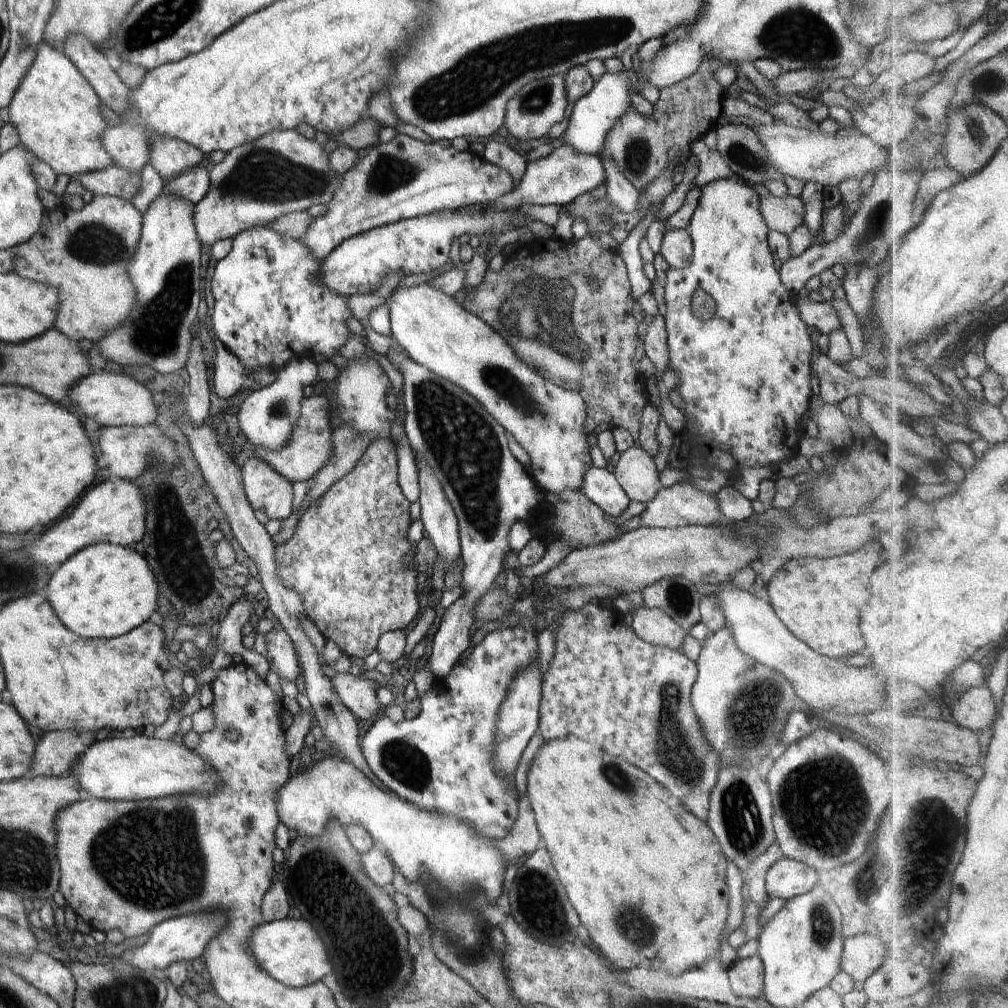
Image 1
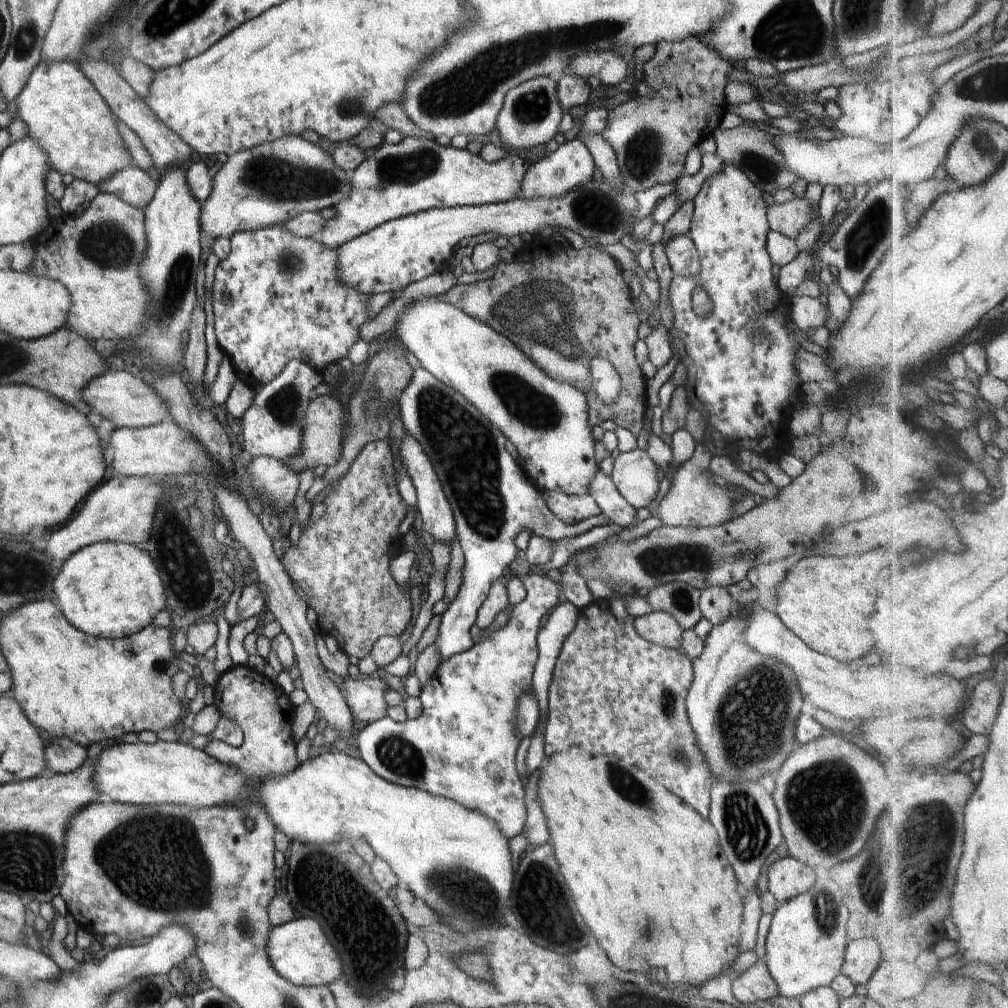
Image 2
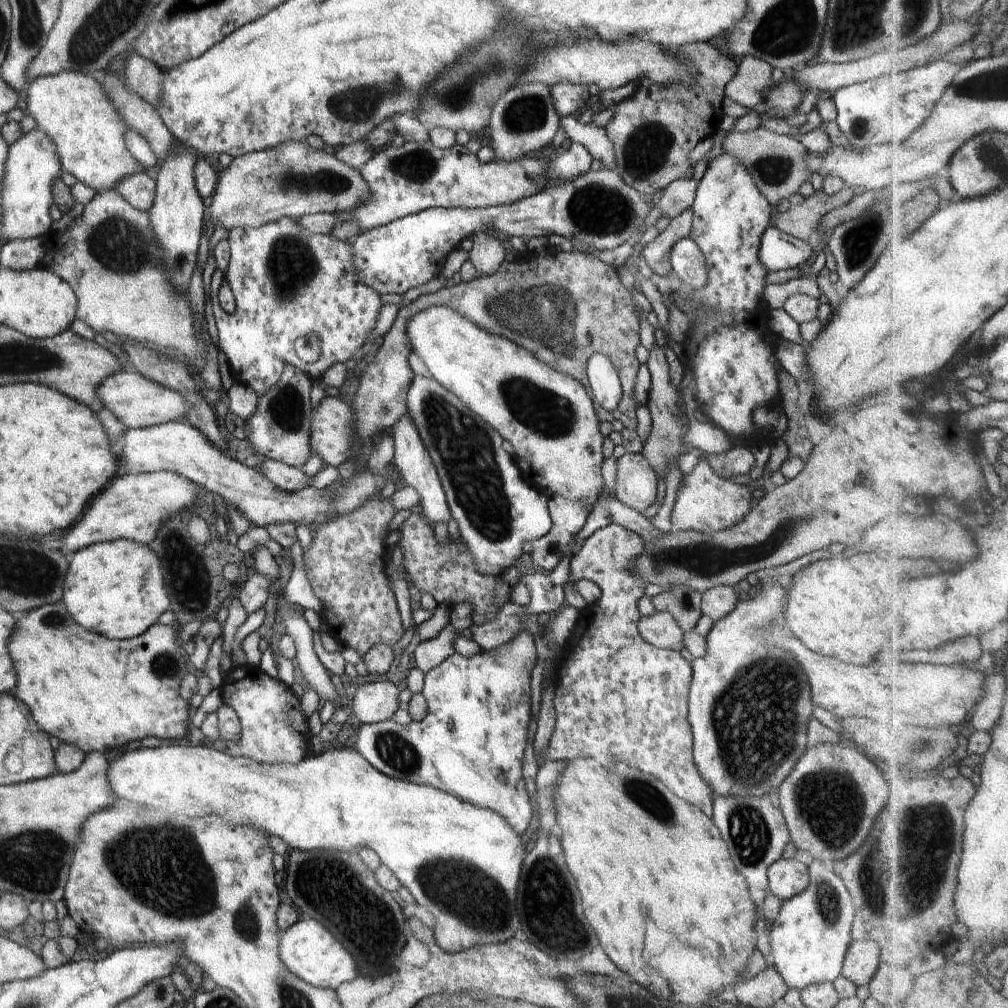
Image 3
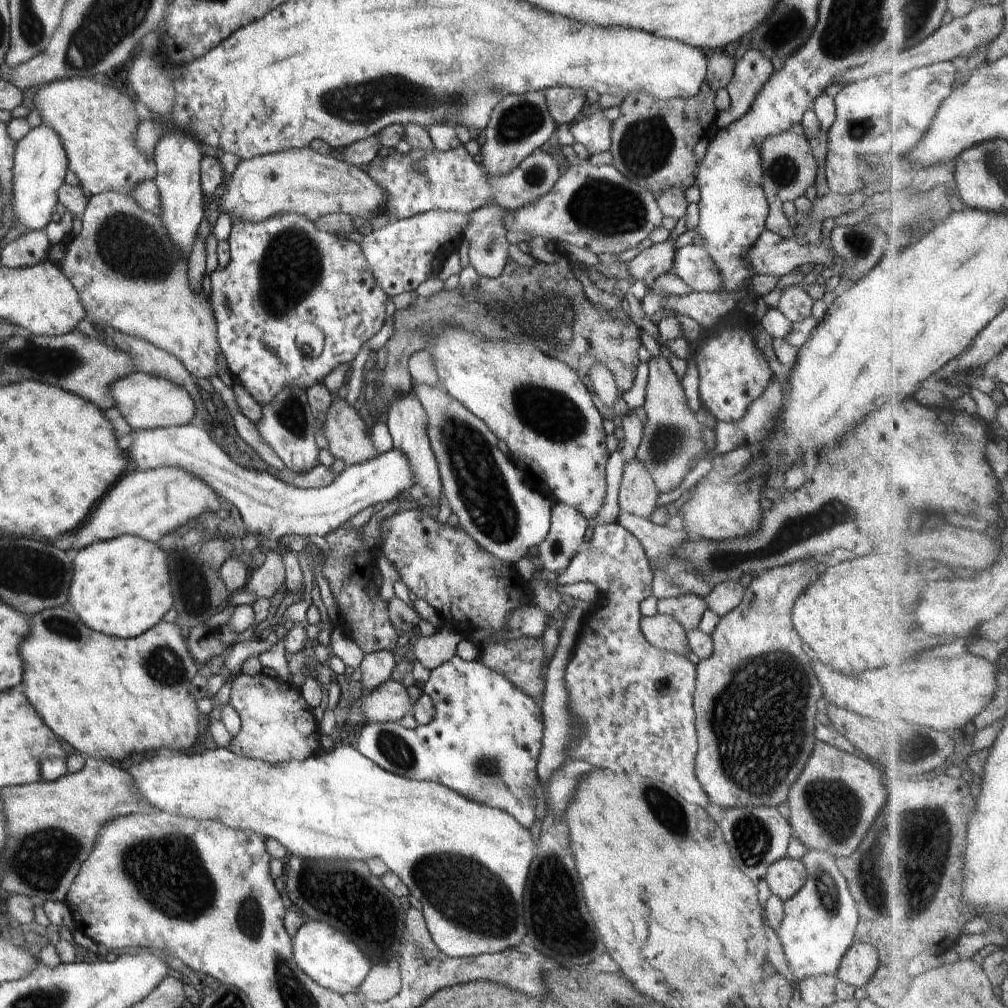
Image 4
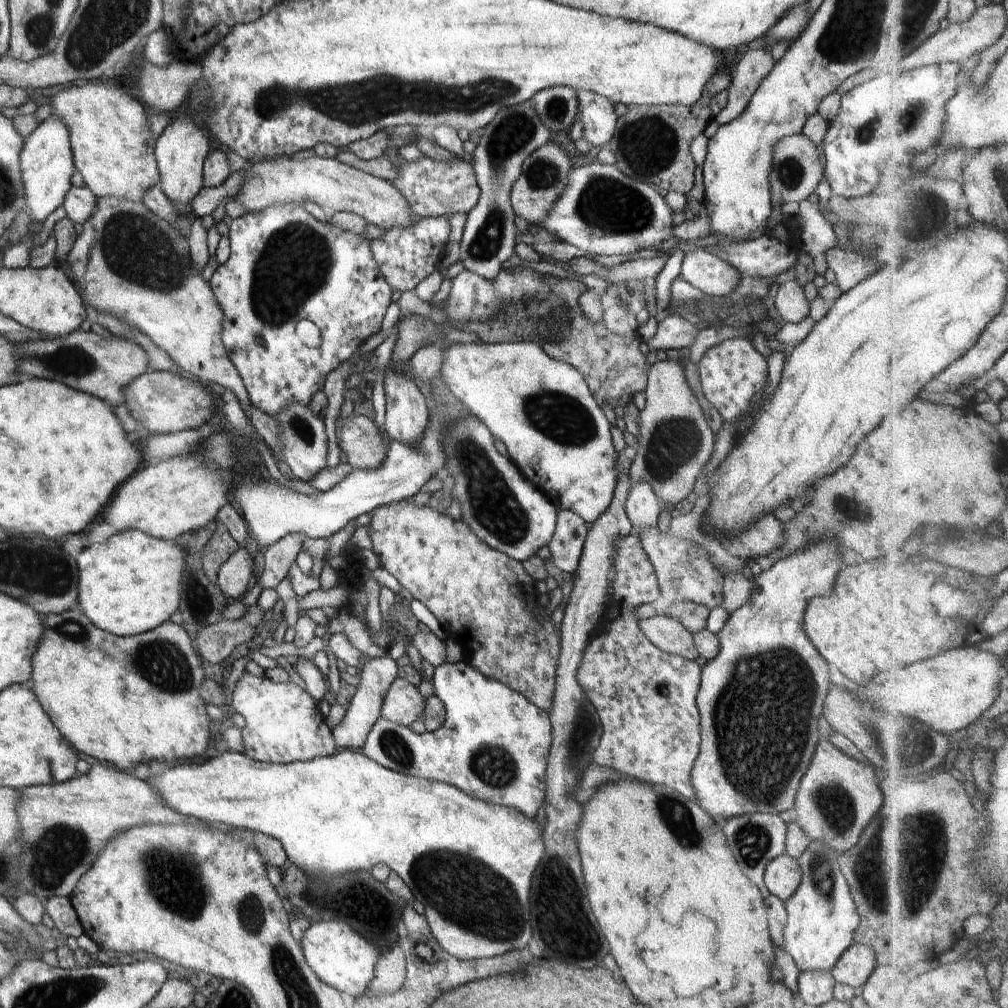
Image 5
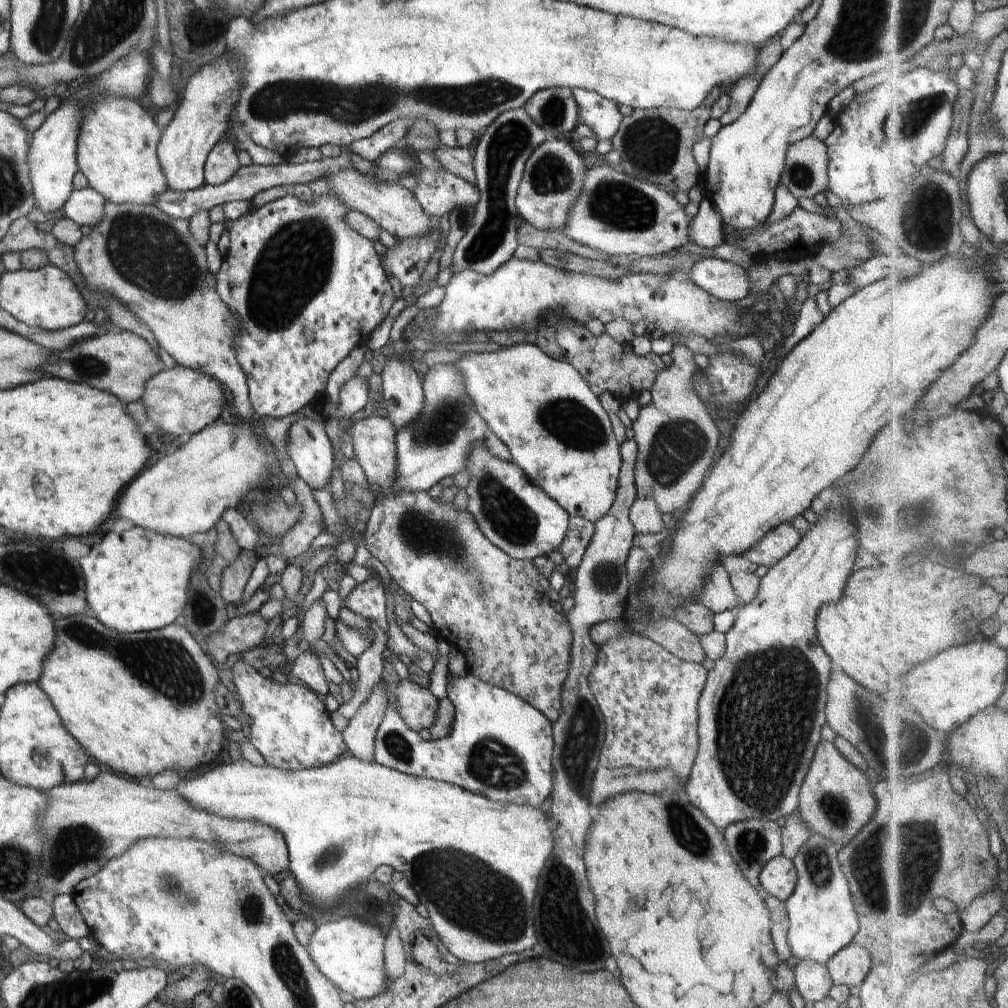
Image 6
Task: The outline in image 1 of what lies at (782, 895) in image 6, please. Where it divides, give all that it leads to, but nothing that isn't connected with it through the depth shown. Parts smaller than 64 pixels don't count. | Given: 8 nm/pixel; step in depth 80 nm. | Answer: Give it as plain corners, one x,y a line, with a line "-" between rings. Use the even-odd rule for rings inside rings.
783,857
770,866
765,877
765,888
771,897
791,900
811,892
818,885
818,872
802,862

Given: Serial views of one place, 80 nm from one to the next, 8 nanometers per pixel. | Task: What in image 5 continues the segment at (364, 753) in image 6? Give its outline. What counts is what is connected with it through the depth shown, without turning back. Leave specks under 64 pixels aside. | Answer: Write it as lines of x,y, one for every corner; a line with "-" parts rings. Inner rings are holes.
392,657
377,658
367,661
361,681
357,686
357,692
354,694
349,707
347,708
346,716
332,731
338,749
352,749
360,751
366,742
369,730
374,726
374,723
381,717
381,708
384,697
390,690
392,683
398,678
398,669
396,661

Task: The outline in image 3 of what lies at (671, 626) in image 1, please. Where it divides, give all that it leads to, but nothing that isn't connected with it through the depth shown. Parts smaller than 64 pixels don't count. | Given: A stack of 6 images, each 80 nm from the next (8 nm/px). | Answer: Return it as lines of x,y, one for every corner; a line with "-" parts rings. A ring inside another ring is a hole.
657,611
651,616
640,617
637,629
640,636
655,647
685,653
684,632
670,613

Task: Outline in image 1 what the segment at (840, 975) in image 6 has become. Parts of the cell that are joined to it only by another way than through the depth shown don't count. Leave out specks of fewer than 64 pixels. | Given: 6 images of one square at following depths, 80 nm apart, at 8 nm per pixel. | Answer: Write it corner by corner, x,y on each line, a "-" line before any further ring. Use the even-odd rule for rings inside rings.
863,934
844,939
840,966
860,986
885,959
888,949
876,935

